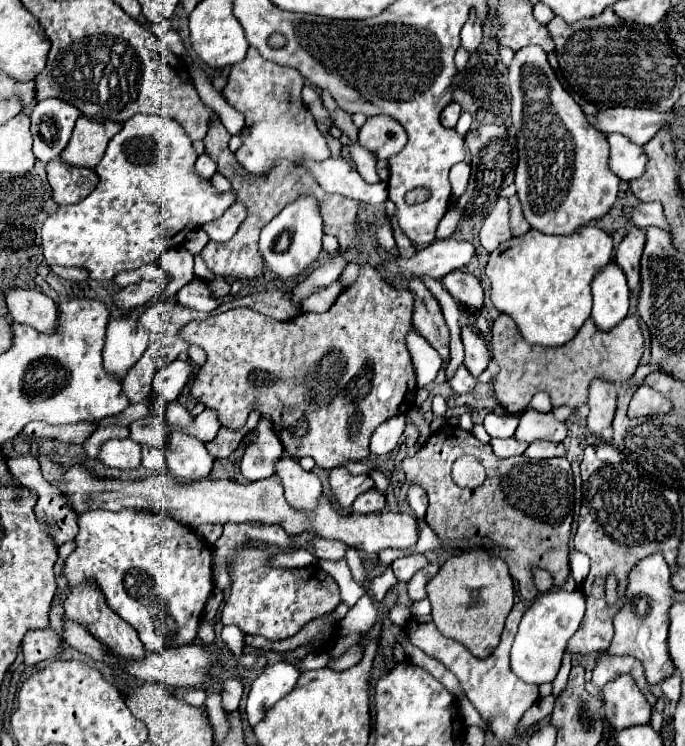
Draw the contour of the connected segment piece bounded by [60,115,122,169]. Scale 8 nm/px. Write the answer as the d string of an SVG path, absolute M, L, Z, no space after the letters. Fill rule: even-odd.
M80 117L76 121L72 139L68 141L66 149L60 153L60 161L72 167L90 167L94 169L104 151L108 141L122 129L122 123L114 121L94 121L90 117Z

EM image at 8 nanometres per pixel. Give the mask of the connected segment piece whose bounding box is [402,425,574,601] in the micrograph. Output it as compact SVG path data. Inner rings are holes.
M446 425L434 431L414 457L406 457L402 461L402 471L408 483L420 485L426 491L428 511L424 519L438 535L438 539L444 543L468 541L474 537L492 539L494 547L490 547L490 553L508 563L512 579L516 579L520 585L522 599L532 601L538 593L532 577L534 569L546 569L554 577L554 583L558 587L566 583L566 577L570 573L568 541L570 541L570 525L572 525L572 497L574 497L574 477L570 471L570 461L566 457L532 461L526 455L516 455L516 457L500 459L492 453L490 445L480 443L472 433L454 425ZM462 455L474 455L476 459L486 461L486 481L478 489L462 489L454 485L450 477L452 463Z

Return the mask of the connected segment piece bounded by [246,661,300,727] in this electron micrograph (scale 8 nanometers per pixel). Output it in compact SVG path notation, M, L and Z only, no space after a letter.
M286 661L274 663L258 675L258 679L250 687L246 701L246 719L250 727L260 723L266 713L294 689L298 675L300 671Z

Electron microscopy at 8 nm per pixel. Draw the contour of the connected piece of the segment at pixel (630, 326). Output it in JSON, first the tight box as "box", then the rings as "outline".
{"box":[491,313,644,415],"outline":[[[504,313],[493,322],[491,332],[491,354],[500,367],[493,381],[494,395],[500,405],[514,415],[522,413],[538,391],[546,391],[554,407],[570,405],[578,409],[588,403],[588,391],[594,379],[622,381],[630,377],[636,371],[636,363],[640,363],[644,347],[642,331],[633,314],[628,314],[618,327],[606,333],[598,331],[588,319],[578,331],[578,337],[562,347],[536,347],[524,343],[516,323]]]}

